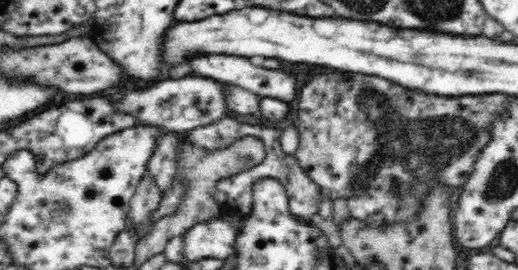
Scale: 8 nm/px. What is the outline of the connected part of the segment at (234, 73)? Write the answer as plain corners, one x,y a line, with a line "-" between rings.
192,55
188,62
195,75
202,77
216,78
220,83
232,84
241,89
250,91
256,95
274,98
283,102
290,102
296,99
297,80
294,75
285,73
282,70
274,70
263,68
262,66
254,66
246,57
238,57
237,55

